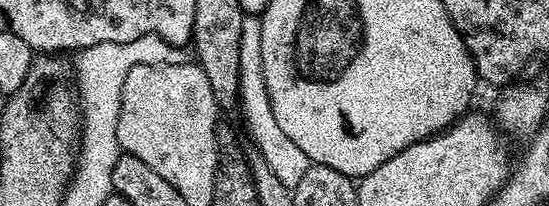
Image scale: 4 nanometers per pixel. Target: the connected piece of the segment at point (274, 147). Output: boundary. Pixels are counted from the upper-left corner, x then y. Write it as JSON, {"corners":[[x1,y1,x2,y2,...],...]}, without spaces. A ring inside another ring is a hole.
{"corners":[[246,16,243,20,241,47,239,48,239,72,241,73,241,92,239,95,239,111,245,117,245,126,253,137,256,153,271,164,271,172,283,180,287,187,294,187,303,180,303,172,310,166,308,156,286,136,283,128,279,128,279,120,275,120,275,112,271,108,271,100,267,96,267,84,263,80,263,56,261,55,261,19,257,16]]}

